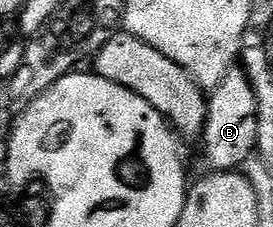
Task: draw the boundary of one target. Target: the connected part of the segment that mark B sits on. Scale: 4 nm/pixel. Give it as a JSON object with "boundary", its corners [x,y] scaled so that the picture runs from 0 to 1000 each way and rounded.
{"boundary":[[[857,291],[762,410],[766,485],[751,524],[751,705],[780,758],[850,758],[879,744],[912,683],[941,670],[941,419],[894,295]]]}

